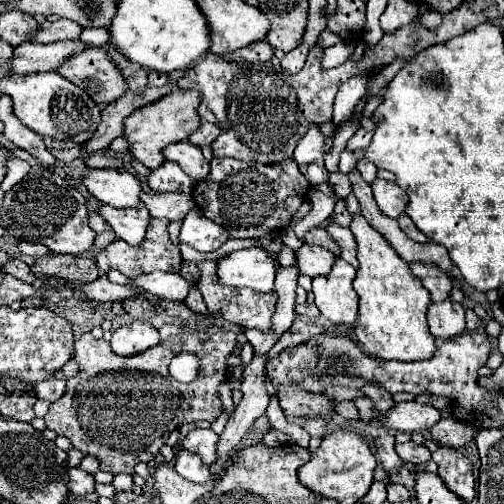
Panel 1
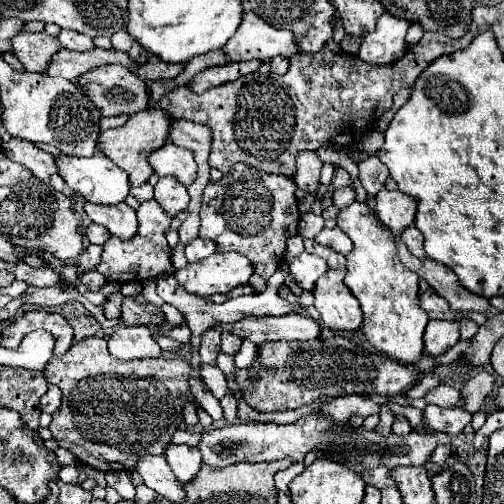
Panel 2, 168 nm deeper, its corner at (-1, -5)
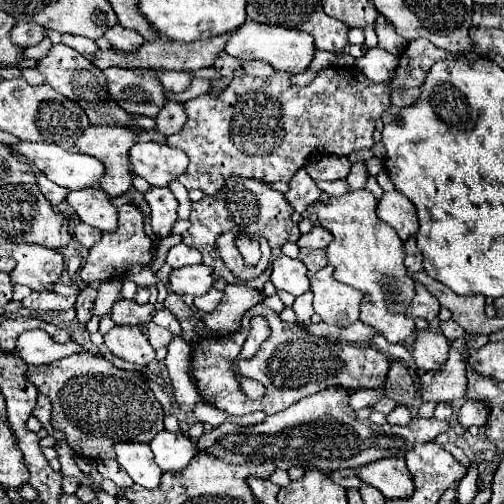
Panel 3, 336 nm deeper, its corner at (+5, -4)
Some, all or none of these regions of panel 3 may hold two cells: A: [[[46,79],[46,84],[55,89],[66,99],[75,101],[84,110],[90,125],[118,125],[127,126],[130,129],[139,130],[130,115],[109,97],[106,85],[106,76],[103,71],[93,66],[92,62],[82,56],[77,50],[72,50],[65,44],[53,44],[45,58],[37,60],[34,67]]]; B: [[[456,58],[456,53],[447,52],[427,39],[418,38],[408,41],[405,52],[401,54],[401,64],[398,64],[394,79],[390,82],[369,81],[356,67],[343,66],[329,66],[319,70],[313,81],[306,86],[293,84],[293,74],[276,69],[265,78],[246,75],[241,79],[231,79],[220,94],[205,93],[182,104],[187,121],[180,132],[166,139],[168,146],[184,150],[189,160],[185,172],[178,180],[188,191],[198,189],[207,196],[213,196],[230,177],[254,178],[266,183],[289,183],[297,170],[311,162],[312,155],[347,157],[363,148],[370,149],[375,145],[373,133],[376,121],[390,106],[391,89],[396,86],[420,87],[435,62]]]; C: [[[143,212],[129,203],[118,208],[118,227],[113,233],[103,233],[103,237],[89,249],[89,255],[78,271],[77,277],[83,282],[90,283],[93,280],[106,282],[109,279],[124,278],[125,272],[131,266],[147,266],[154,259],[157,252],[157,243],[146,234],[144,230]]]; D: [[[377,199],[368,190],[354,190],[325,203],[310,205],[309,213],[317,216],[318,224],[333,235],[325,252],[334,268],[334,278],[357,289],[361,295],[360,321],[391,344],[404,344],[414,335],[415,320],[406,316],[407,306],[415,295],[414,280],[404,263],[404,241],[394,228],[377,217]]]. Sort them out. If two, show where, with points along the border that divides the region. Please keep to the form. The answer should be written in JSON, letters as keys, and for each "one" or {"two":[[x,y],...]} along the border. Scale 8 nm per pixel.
{"A":"one","B":"one","C":"one","D":"one"}

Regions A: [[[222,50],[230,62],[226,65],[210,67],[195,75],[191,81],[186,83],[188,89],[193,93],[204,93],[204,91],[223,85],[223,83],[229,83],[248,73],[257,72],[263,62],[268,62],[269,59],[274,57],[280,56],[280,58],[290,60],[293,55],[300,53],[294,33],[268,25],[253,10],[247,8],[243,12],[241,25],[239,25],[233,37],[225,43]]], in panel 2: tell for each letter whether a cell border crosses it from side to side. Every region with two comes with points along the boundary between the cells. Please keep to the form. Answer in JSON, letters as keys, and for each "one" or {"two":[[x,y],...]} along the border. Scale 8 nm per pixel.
{"A":{"two":[[230,62],[249,61],[251,59],[258,59],[262,62]]}}

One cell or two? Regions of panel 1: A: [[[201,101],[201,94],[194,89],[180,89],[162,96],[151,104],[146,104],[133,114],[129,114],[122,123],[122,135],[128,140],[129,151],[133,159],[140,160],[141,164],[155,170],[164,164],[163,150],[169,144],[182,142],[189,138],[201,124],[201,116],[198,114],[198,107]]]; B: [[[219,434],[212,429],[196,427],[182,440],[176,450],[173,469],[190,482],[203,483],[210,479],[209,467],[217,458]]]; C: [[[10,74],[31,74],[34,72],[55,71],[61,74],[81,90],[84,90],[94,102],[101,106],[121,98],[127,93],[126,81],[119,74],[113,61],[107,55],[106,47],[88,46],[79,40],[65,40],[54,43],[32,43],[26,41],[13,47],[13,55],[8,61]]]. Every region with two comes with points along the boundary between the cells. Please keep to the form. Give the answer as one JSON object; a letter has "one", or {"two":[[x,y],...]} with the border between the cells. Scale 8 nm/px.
{"A":"one","B":{"two":[[180,448],[193,451],[208,467]]},"C":{"two":[[87,46],[72,53],[55,71]]}}

